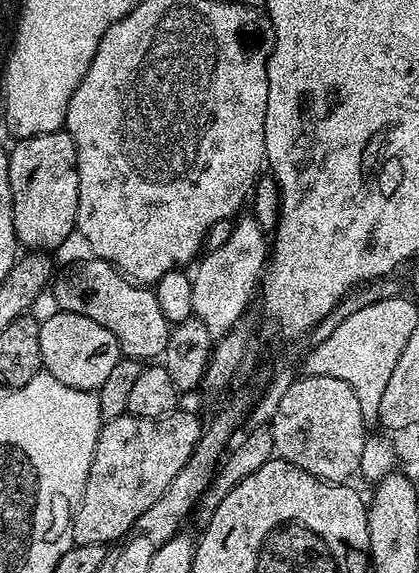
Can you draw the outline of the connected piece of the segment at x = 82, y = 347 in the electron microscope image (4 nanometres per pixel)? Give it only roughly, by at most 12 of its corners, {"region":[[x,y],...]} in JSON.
{"region":[[61,309],[38,325],[45,374],[97,392],[118,364],[104,325]]}

